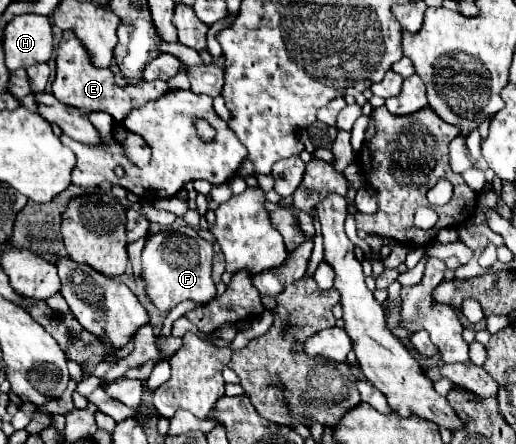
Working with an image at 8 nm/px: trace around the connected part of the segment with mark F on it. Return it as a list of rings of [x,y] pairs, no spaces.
[[[189,226],[177,230],[165,230],[147,236],[143,250],[143,278],[147,286],[147,296],[159,310],[171,310],[183,300],[195,300],[207,304],[215,298],[215,282],[211,278],[213,270],[213,244],[197,234]]]

